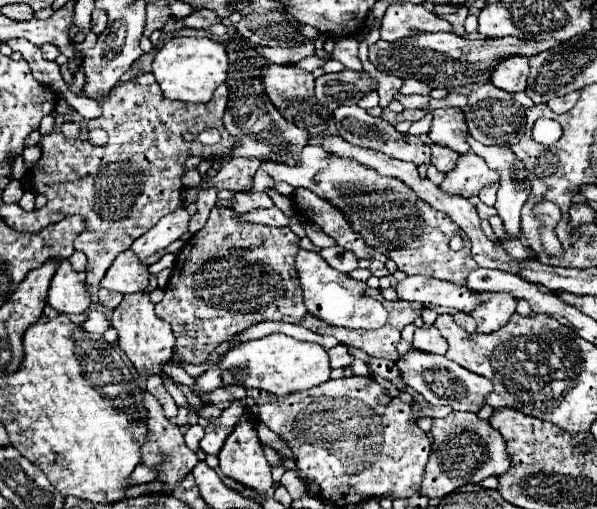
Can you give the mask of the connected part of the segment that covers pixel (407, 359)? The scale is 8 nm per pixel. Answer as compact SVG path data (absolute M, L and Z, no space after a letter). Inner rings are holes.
M414 348L398 358L398 370L404 376L404 382L416 392L420 392L434 406L446 404L446 406L452 406L454 410L478 412L486 404L484 396L492 390L492 384L488 378L472 374L470 370L450 362L446 356L422 354L420 350L414 350Z

